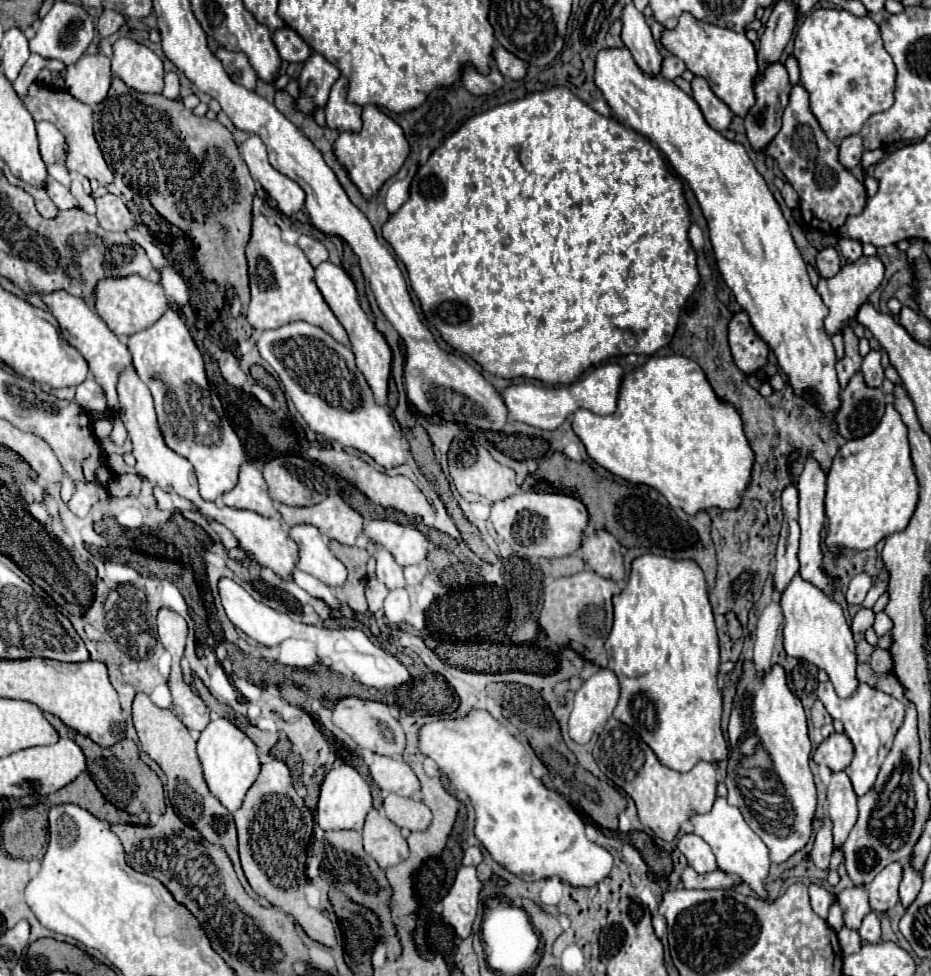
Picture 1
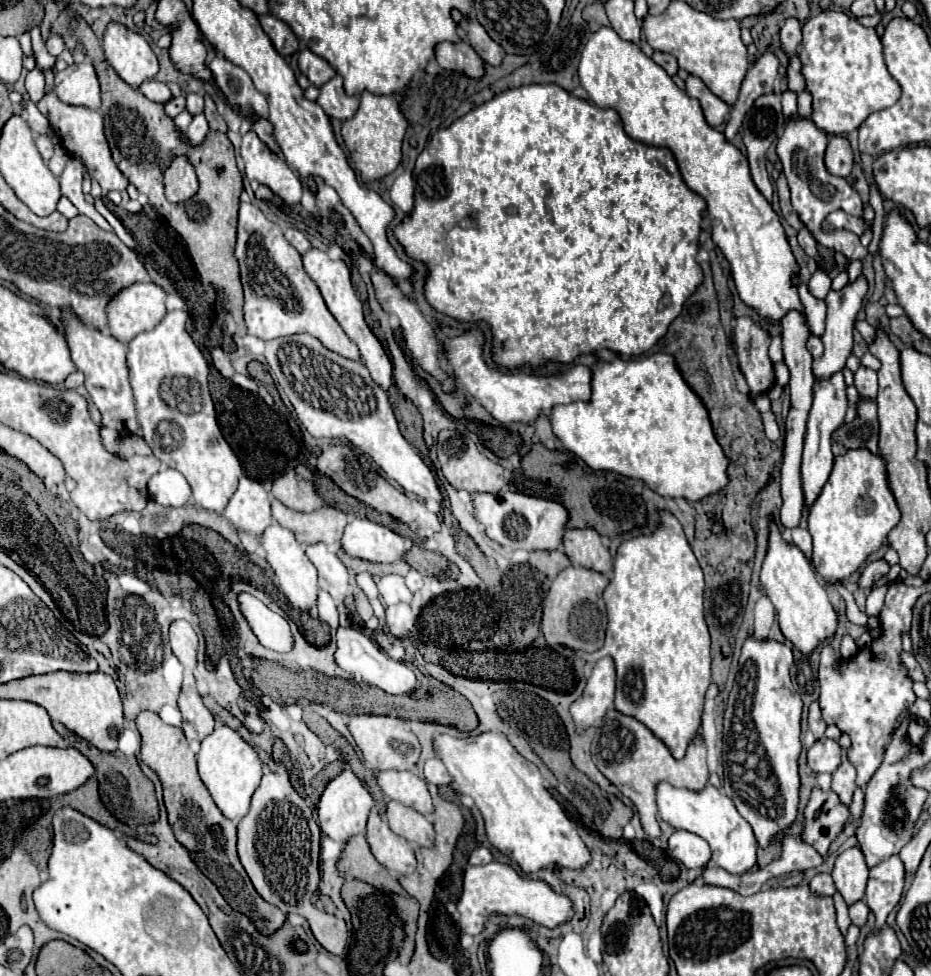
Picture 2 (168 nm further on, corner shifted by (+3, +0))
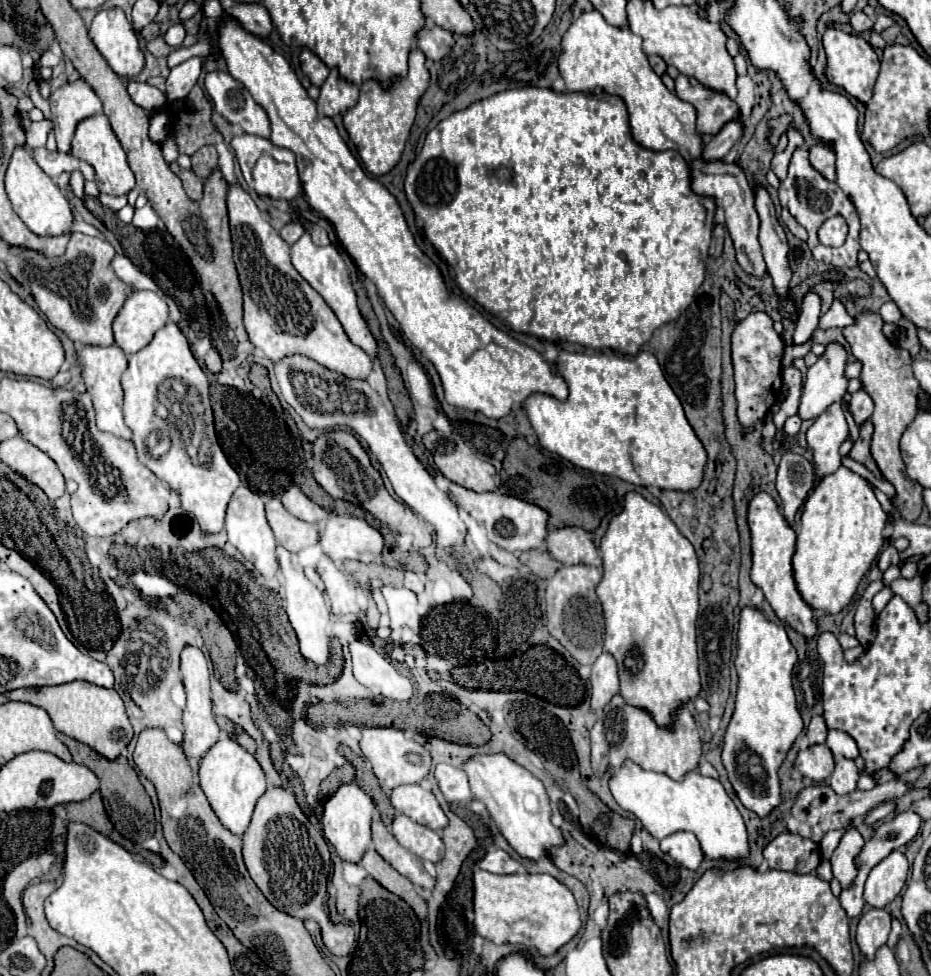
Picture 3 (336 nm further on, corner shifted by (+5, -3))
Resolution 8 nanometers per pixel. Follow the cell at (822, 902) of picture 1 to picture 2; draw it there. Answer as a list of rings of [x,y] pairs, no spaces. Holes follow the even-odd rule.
[[[817,873],[817,875],[809,881],[809,885],[811,885],[811,891],[817,893],[817,895],[823,895],[823,893],[825,893],[825,895],[833,895],[833,893],[837,891],[829,873]]]

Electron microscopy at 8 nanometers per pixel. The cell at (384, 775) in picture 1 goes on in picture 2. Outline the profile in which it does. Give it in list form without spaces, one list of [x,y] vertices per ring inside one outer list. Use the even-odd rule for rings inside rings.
[[[383,771],[377,773],[377,783],[389,799],[399,801],[423,815],[433,813],[433,803],[431,803],[431,793],[427,789],[427,783],[419,779],[415,773]]]

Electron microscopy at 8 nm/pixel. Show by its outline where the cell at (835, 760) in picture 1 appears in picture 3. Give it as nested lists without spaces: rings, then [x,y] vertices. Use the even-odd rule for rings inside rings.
[[[825,744],[809,746],[807,750],[801,750],[795,760],[795,768],[813,782],[823,782],[831,776],[835,768],[835,760],[831,750]]]

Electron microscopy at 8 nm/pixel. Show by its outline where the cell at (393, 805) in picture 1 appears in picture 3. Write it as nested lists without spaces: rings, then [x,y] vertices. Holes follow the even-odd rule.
[[[395,814],[391,830],[397,842],[411,854],[417,854],[417,858],[433,864],[443,858],[443,840],[439,832],[413,822],[405,814]]]

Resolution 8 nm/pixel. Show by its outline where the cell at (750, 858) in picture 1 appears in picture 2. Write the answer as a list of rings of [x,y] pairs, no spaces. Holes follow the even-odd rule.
[[[661,781],[655,787],[655,795],[657,795],[657,815],[665,823],[669,823],[673,829],[687,829],[695,835],[701,835],[711,847],[711,861],[715,865],[719,865],[721,869],[733,875],[741,875],[755,865],[757,839],[753,835],[753,829],[739,815],[737,807],[723,793],[723,789],[705,785],[705,789],[701,791],[691,791],[691,789],[679,789],[669,785],[667,781]]]

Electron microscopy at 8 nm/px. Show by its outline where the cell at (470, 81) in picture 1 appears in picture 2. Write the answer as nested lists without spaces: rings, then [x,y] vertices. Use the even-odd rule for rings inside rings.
[[[441,41],[441,43],[437,43],[435,59],[443,69],[463,71],[469,77],[481,77],[485,73],[481,57],[477,57],[475,49],[467,41],[459,41],[459,43]]]

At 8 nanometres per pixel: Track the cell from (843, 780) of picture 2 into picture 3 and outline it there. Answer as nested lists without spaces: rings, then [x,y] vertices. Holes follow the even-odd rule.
[[[839,758],[833,774],[829,776],[829,786],[837,794],[849,794],[855,790],[857,778],[859,778],[859,768],[855,766],[855,762],[849,758]]]

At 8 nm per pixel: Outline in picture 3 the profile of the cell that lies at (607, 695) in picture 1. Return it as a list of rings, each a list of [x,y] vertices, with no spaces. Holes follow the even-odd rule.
[[[603,652],[591,672],[591,686],[593,686],[593,696],[591,696],[591,710],[601,716],[603,708],[609,704],[609,700],[619,692],[619,678],[617,678],[617,664],[615,658],[607,652]]]

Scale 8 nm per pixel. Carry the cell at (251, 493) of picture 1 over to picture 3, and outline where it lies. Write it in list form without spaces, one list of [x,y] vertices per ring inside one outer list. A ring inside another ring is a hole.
[[[239,486],[227,506],[227,518],[225,518],[225,530],[229,534],[229,542],[247,558],[255,564],[255,568],[265,576],[273,578],[279,570],[277,558],[275,558],[275,536],[267,524],[265,518],[265,506],[259,494],[251,492],[247,486]]]

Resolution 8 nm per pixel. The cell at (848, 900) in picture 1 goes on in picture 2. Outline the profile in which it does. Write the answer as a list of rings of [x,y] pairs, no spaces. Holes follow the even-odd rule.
[[[859,845],[839,853],[831,875],[833,875],[833,881],[837,885],[837,891],[845,897],[847,905],[865,897],[869,867],[865,865],[865,855],[861,853]]]

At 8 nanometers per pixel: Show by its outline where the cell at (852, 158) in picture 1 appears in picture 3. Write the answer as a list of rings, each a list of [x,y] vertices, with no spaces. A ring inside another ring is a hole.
[[[815,144],[809,148],[811,166],[821,172],[827,180],[835,180],[835,152],[829,144]]]

